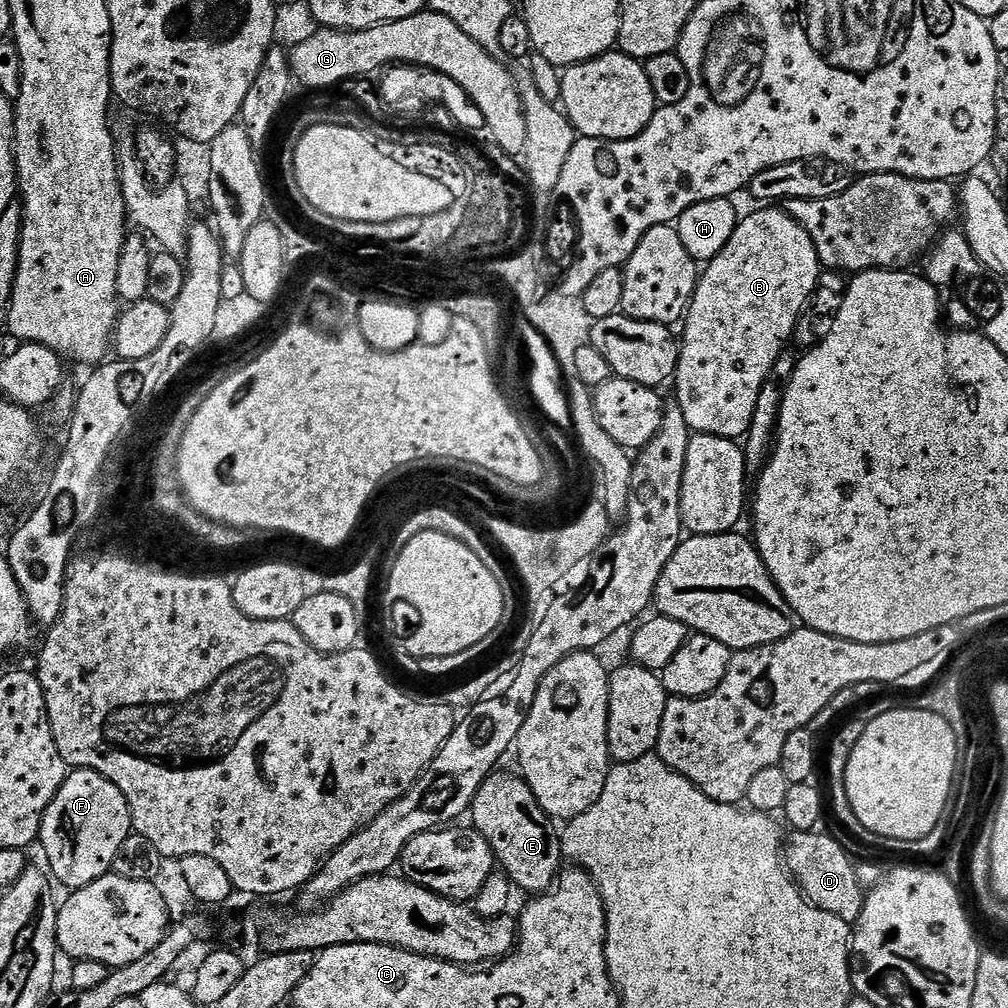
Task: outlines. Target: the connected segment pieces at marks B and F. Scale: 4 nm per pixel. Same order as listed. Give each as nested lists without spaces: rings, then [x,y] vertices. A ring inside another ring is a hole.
[[[764,206],[761,212],[752,212],[737,223],[726,246],[712,260],[707,261],[696,281],[696,292],[688,304],[682,321],[684,336],[679,337],[680,357],[676,367],[675,401],[680,405],[689,429],[696,434],[725,436],[736,440],[748,435],[754,418],[759,392],[772,367],[786,352],[784,343],[793,339],[793,332],[822,275],[822,265],[814,250],[810,234],[787,211],[776,206]]]
[[[78,768],[69,771],[58,794],[45,810],[38,844],[44,847],[51,875],[57,881],[60,879],[68,890],[75,890],[90,886],[90,882],[109,875],[122,842],[126,842],[133,832],[130,806],[122,790],[118,790],[110,778],[94,770]]]

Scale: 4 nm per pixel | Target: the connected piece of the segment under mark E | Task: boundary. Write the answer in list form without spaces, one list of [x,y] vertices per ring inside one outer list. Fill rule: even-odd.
[[[503,770],[493,772],[475,795],[470,809],[471,816],[472,826],[490,842],[497,861],[517,889],[522,888],[528,892],[527,894],[542,894],[553,887],[564,864],[559,831],[552,818],[542,810],[542,806],[539,806],[537,798],[528,784],[524,782],[523,777],[515,773],[508,774]]]

